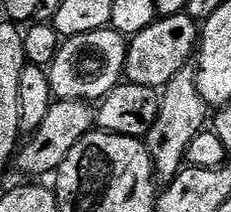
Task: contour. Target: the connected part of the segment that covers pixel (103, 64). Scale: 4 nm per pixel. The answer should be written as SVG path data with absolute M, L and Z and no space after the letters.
M112 27L67 37L59 44L56 59L48 67L50 86L60 101L97 103L107 97L123 80L126 71L128 37Z

